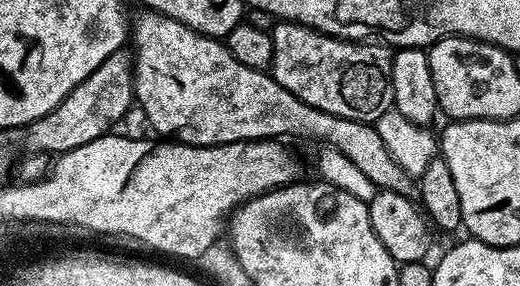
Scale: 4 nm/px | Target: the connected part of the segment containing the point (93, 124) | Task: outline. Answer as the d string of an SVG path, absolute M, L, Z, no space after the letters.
M126 50L114 51L81 85L77 85L45 117L27 124L26 134L31 134L31 148L35 153L62 153L69 149L77 149L77 145L89 145L97 137L108 134L111 127L127 110L135 99L135 73L133 59Z

